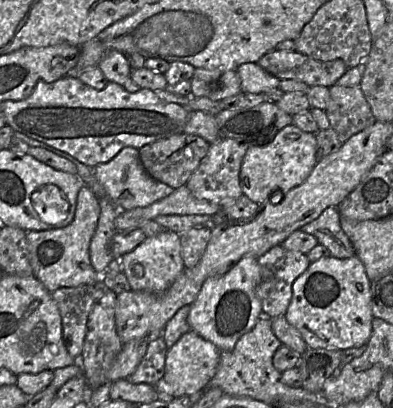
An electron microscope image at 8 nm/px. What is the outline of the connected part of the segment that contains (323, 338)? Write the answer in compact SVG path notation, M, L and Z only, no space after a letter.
M332 256L311 263L292 285L292 298L284 314L302 335L308 348L346 350L366 346L372 333L371 281L361 260Z

